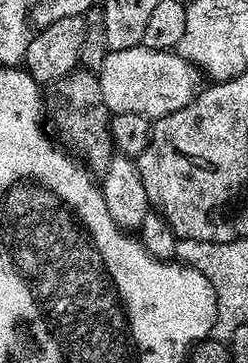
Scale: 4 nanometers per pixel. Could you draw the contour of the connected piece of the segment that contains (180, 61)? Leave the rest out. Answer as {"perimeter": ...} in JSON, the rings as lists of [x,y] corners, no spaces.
{"perimeter":[[[140,46],[129,50],[108,51],[97,75],[101,98],[105,98],[108,112],[141,114],[152,122],[160,120],[173,110],[189,106],[189,102],[195,99],[201,88],[196,69],[175,50],[162,52]]]}

